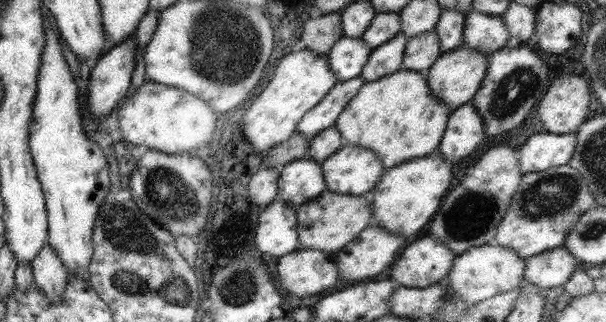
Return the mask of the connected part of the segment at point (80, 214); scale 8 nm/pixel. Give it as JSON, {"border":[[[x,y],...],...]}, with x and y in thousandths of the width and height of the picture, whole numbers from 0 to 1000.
{"border":[[[71,53],[74,140],[61,220],[61,283],[48,370],[48,478],[71,596],[78,683],[78,761],[97,798],[114,854],[140,857],[153,755],[153,689],[167,627],[180,606],[177,475],[147,435],[134,379],[127,270],[99,152],[91,71]]]}

